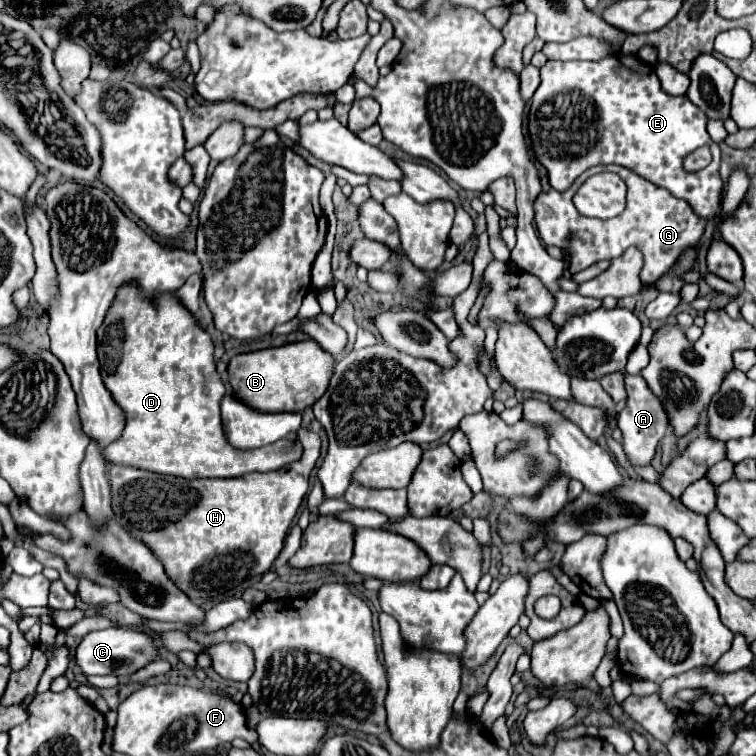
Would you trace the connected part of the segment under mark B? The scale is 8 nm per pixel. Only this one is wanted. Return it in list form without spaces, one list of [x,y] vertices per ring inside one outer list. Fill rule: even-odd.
[[[306,339],[282,347],[268,347],[252,353],[234,355],[228,363],[228,383],[232,395],[256,411],[304,411],[326,391],[332,377],[334,359],[316,341]]]

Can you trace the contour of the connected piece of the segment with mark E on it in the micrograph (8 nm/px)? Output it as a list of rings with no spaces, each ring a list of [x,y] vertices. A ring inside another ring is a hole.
[[[614,55],[600,61],[548,61],[542,69],[542,83],[536,89],[530,105],[530,137],[538,161],[548,169],[550,185],[556,191],[566,191],[572,181],[586,169],[600,163],[618,163],[636,175],[648,179],[656,187],[668,189],[672,195],[688,201],[692,209],[704,219],[720,219],[722,203],[722,179],[718,175],[720,167],[720,147],[710,139],[706,131],[708,117],[688,101],[686,95],[674,97],[660,89],[660,79],[656,71],[642,63],[638,57]],[[708,145],[712,151],[712,163],[700,173],[688,173],[682,169],[682,159],[698,147]]]

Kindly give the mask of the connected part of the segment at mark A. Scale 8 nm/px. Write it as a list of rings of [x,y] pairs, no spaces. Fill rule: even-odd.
[[[626,375],[626,391],[628,391],[628,401],[618,417],[618,427],[624,435],[624,451],[634,467],[650,465],[656,445],[664,437],[670,421],[668,421],[662,401],[650,391],[650,387],[642,375]]]

